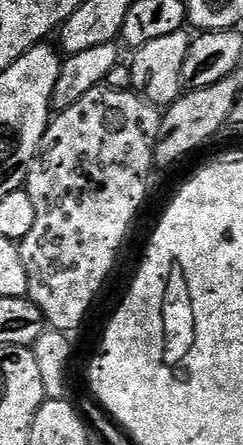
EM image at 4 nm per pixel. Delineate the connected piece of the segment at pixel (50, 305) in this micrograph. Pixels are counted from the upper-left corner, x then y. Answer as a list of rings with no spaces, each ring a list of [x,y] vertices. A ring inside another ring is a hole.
[[[98,86],[87,90],[75,106],[67,106],[67,110],[56,113],[50,119],[47,130],[39,142],[39,146],[59,146],[55,150],[65,152],[65,154],[77,154],[77,158],[83,158],[87,166],[87,180],[93,186],[97,186],[97,200],[91,200],[93,206],[89,206],[89,234],[83,238],[83,256],[75,256],[75,270],[61,274],[59,282],[63,284],[39,284],[35,282],[31,286],[31,278],[27,278],[29,294],[27,299],[39,306],[39,310],[45,316],[45,323],[50,329],[73,334],[73,331],[85,320],[85,315],[93,308],[93,303],[97,300],[97,295],[101,292],[101,287],[105,284],[105,279],[113,272],[113,267],[117,264],[117,255],[121,252],[121,247],[125,244],[125,239],[129,236],[129,227],[133,224],[133,219],[141,212],[141,207],[145,204],[145,195],[149,192],[149,175],[155,172],[153,163],[153,151],[159,138],[159,126],[161,125],[162,113],[158,105],[150,104],[148,100],[142,98],[136,91],[115,90]]]

